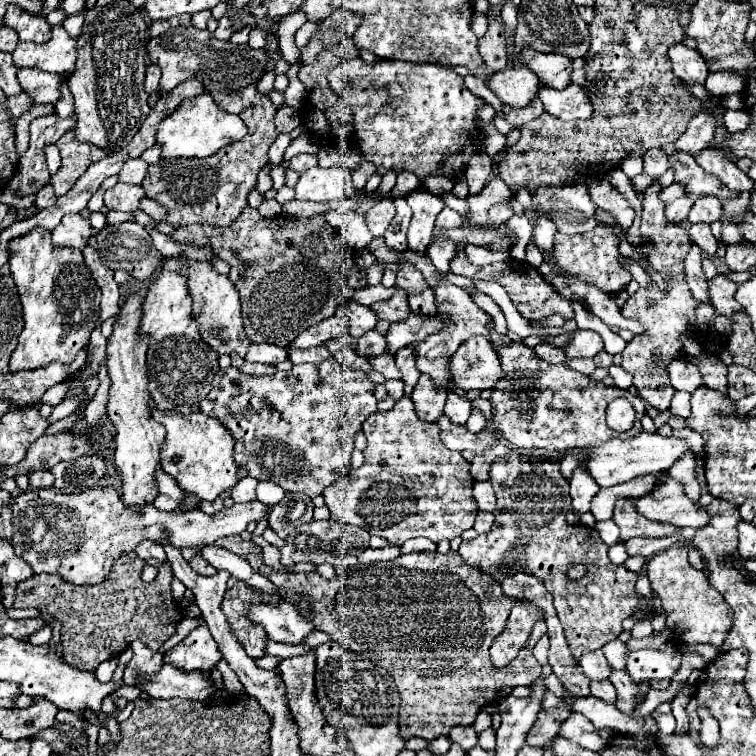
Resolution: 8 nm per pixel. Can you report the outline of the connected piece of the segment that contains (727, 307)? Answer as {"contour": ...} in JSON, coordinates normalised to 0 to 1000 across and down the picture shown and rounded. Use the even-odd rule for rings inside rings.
{"contour":[[[947,364],[944,369],[937,369],[937,388],[939,388],[939,398],[947,406],[947,414],[952,417],[968,417],[971,411],[979,411],[979,401],[971,396],[974,388],[974,374],[963,372],[955,364]]]}

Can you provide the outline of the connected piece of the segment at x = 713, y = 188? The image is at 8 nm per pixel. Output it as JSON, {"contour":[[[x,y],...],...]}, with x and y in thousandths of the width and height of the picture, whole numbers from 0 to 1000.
{"contour":[[[889,202],[884,213],[892,226],[892,239],[905,245],[910,261],[926,261],[926,258],[944,258],[950,263],[963,261],[963,250],[958,250],[958,245],[952,245],[947,234],[934,229],[915,205]]]}

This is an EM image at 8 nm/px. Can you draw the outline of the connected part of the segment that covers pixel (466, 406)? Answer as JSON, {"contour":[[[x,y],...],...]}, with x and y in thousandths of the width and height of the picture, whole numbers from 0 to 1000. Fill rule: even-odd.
{"contour":[[[593,522],[593,530],[590,530],[590,541],[587,541],[587,549],[603,560],[603,562],[616,562],[616,554],[622,552],[624,546],[624,536],[619,528],[608,525],[608,522]]]}

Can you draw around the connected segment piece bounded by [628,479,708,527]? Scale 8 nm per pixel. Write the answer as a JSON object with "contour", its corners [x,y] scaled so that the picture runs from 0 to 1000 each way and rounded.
{"contour":[[[884,634],[878,642],[852,657],[831,657],[841,676],[860,689],[889,692],[892,697],[926,697],[937,692],[934,676],[921,671],[902,649],[902,642]]]}

